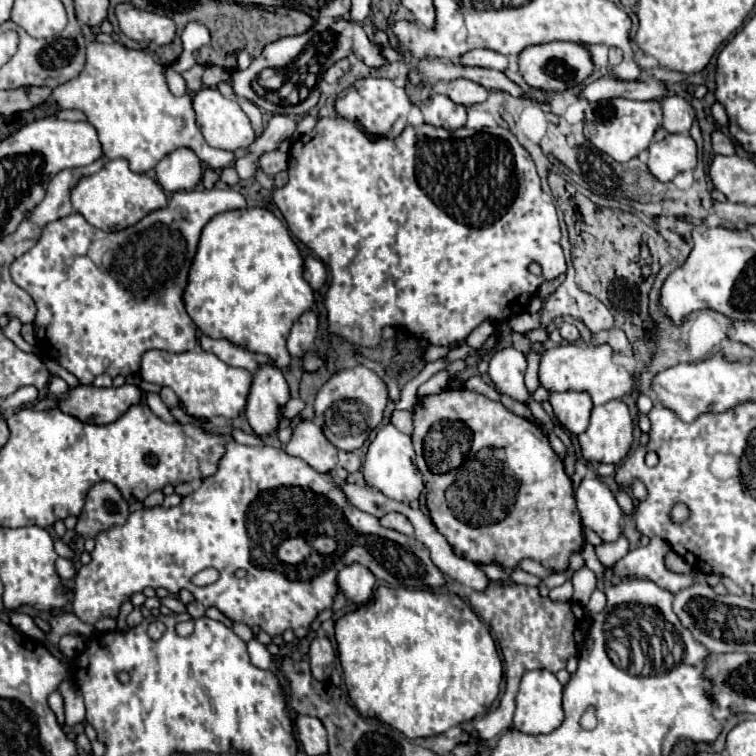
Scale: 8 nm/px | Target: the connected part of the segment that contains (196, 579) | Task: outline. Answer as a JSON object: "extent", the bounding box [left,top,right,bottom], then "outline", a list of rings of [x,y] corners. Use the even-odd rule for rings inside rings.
{"extent":[192,568,219,586],"outline":[[[208,568],[196,574],[192,578],[192,582],[196,586],[205,586],[217,581],[218,578],[219,572],[217,572],[214,568]]]}

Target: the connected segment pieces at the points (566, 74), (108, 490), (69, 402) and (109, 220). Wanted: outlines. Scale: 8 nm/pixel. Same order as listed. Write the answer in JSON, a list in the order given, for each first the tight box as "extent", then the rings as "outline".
[{"extent":[519,42,593,90],"outline":[[[553,42],[541,46],[529,46],[519,54],[519,72],[531,88],[539,90],[567,90],[581,84],[591,72],[593,62],[585,48],[573,42]]]},{"extent":[75,482,129,538],"outline":[[[99,482],[87,492],[85,508],[79,516],[75,532],[83,538],[95,538],[113,526],[125,524],[129,518],[129,502],[111,482]]]},{"extent":[59,384,141,424],"outline":[[[123,384],[121,388],[77,386],[69,392],[67,400],[61,400],[59,408],[89,424],[111,424],[131,406],[139,404],[141,396],[139,386],[135,384]]]},{"extent":[71,158,167,230],"outline":[[[117,158],[107,160],[99,172],[81,178],[71,192],[71,202],[91,226],[99,230],[121,230],[135,224],[151,210],[163,208],[167,204],[167,196],[153,178],[133,172],[125,158]]]}]

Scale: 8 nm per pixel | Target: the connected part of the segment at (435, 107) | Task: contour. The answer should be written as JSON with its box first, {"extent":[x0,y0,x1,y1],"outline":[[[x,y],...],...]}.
{"extent":[421,94,467,130],"outline":[[[433,94],[425,102],[421,102],[421,112],[427,124],[457,130],[467,122],[467,108],[449,100],[449,96]]]}

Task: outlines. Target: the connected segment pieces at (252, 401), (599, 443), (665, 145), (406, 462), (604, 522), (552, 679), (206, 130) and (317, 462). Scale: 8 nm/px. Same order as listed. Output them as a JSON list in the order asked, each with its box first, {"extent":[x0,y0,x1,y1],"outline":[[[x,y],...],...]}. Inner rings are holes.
[{"extent":[245,362,289,436],"outline":[[[275,362],[259,364],[257,372],[253,374],[245,406],[245,416],[251,428],[259,436],[273,432],[281,418],[281,406],[285,406],[287,400],[289,386],[281,368]]]},{"extent":[579,400,633,466],"outline":[[[611,400],[603,406],[595,406],[591,410],[589,428],[583,434],[579,434],[581,454],[593,466],[597,466],[601,462],[619,464],[627,456],[627,452],[631,448],[631,442],[633,442],[633,418],[631,418],[629,406],[623,400]]]},{"extent":[647,134,697,182],"outline":[[[667,134],[661,142],[653,142],[649,146],[647,168],[659,182],[671,182],[679,172],[693,170],[695,164],[697,164],[697,146],[693,138],[687,134]]]},{"extent":[363,424,423,502],"outline":[[[385,424],[375,440],[369,444],[367,456],[365,456],[365,466],[363,474],[369,486],[377,488],[381,494],[385,494],[391,500],[399,502],[411,502],[421,496],[423,490],[423,478],[419,468],[413,464],[413,444],[411,438],[403,432],[399,432],[393,424]]]},{"extent":[575,476,623,542],"outline":[[[587,476],[577,488],[575,498],[583,526],[595,530],[605,542],[619,538],[619,522],[623,512],[615,500],[615,494],[599,476]]]},{"extent":[513,670,563,734],"outline":[[[533,670],[527,672],[521,680],[521,688],[517,694],[517,710],[513,718],[513,726],[523,734],[549,734],[563,722],[563,708],[561,708],[563,686],[559,684],[557,676],[549,670]]]},{"extent":[193,88,255,152],"outline":[[[217,88],[199,90],[193,98],[193,106],[197,114],[197,126],[209,146],[235,152],[239,148],[249,148],[255,142],[255,134],[247,114],[241,110],[241,106],[235,100],[227,100]]]},{"extent":[285,420,337,474],"outline":[[[299,420],[291,440],[285,444],[285,452],[305,460],[321,474],[331,472],[337,464],[337,448],[329,444],[321,428],[311,420]]]}]

